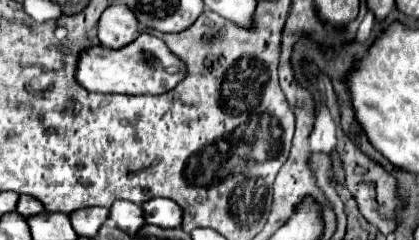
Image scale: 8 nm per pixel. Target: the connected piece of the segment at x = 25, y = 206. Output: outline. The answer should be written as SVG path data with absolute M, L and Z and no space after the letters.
M19 198L19 204L17 204L17 212L23 216L23 218L29 218L29 216L35 216L39 212L43 212L43 204L37 200L37 198Z

